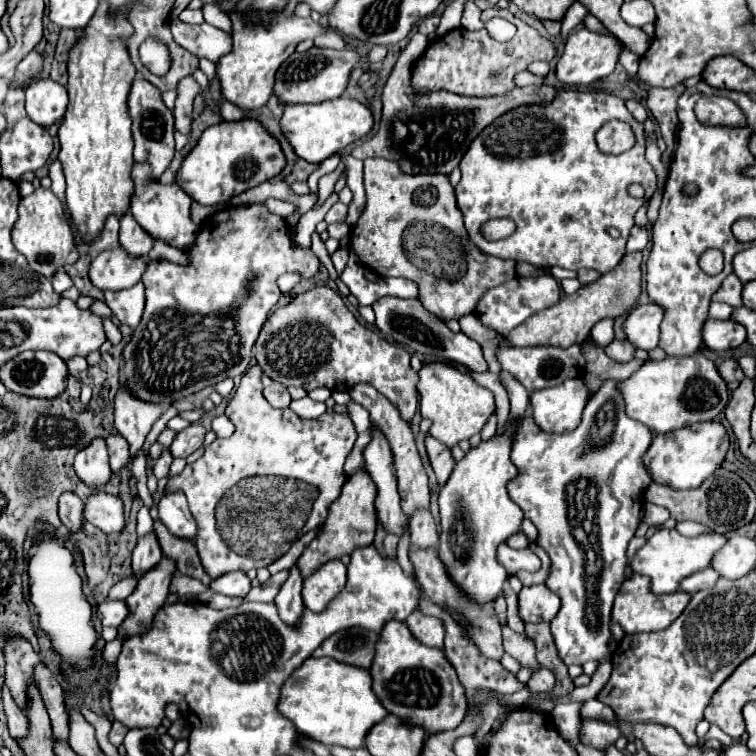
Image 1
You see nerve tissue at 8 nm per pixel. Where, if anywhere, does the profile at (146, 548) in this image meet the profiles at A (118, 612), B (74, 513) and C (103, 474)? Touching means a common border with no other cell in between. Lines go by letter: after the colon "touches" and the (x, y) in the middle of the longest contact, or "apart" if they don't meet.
A: apart
B: apart
C: apart

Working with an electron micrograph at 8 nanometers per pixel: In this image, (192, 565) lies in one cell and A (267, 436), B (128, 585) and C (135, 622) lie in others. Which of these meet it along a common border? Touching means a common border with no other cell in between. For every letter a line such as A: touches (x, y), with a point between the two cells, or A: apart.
A: touches (201, 561)
B: apart
C: touches (173, 560)

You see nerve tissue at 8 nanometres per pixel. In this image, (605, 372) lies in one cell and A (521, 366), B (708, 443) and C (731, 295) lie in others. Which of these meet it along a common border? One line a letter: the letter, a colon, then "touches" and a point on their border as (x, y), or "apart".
A: touches (585, 359)
B: apart
C: apart

